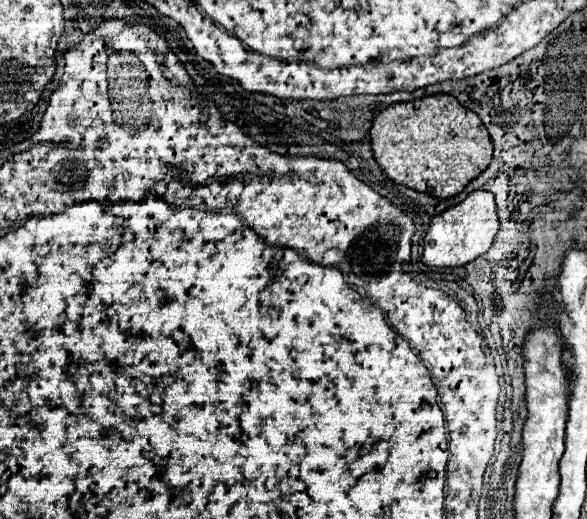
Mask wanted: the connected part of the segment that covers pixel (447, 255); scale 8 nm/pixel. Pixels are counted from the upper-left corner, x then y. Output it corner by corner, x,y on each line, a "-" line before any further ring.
475,190
461,204
437,214
431,220
429,232
425,236
425,252
421,260
425,266
435,266
435,268
465,266
475,258
483,256
491,248
497,232
499,232
499,218
497,218
497,206
493,194
485,190

